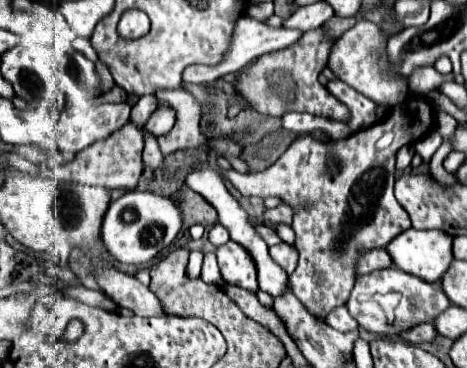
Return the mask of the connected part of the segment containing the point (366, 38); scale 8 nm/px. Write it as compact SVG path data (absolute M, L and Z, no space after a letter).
M361 21L357 27L347 31L333 43L327 67L333 71L333 75L337 79L345 81L347 85L357 89L371 101L385 105L385 107L403 103L405 95L409 91L407 77L399 75L395 71L395 67L387 67L387 43L383 43L383 39L379 39L379 29L369 21Z

